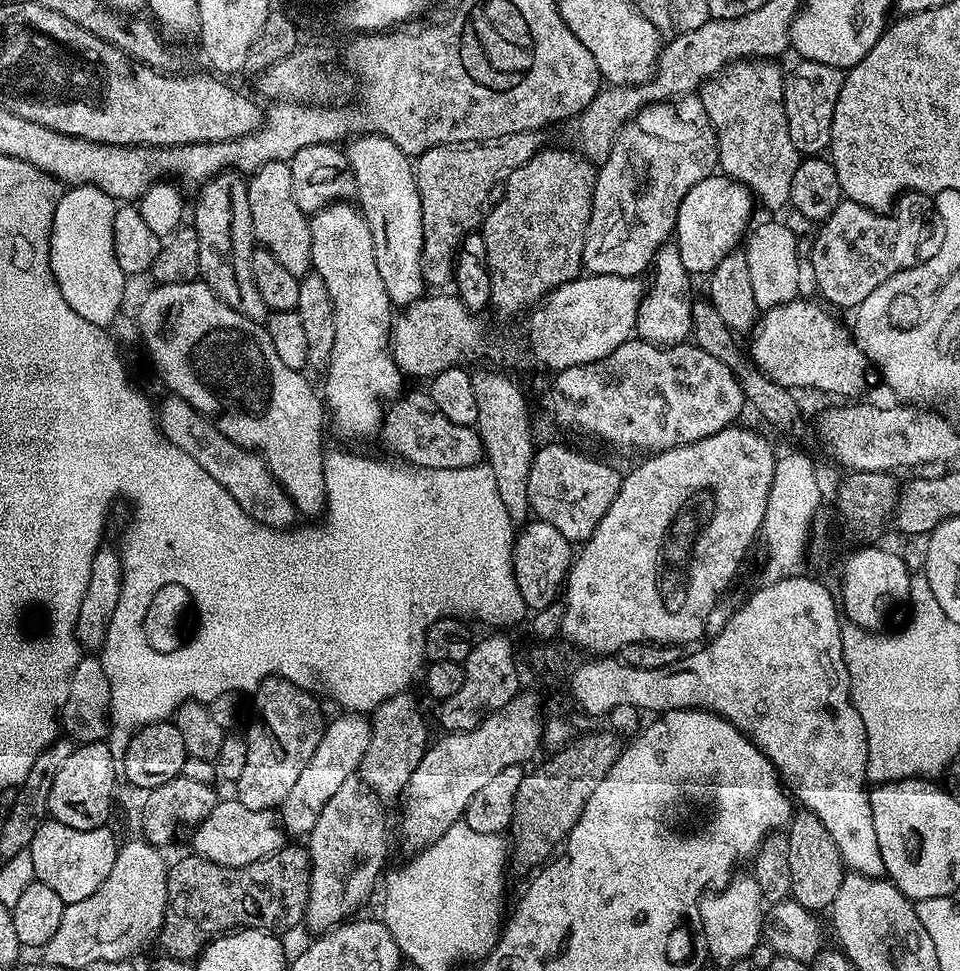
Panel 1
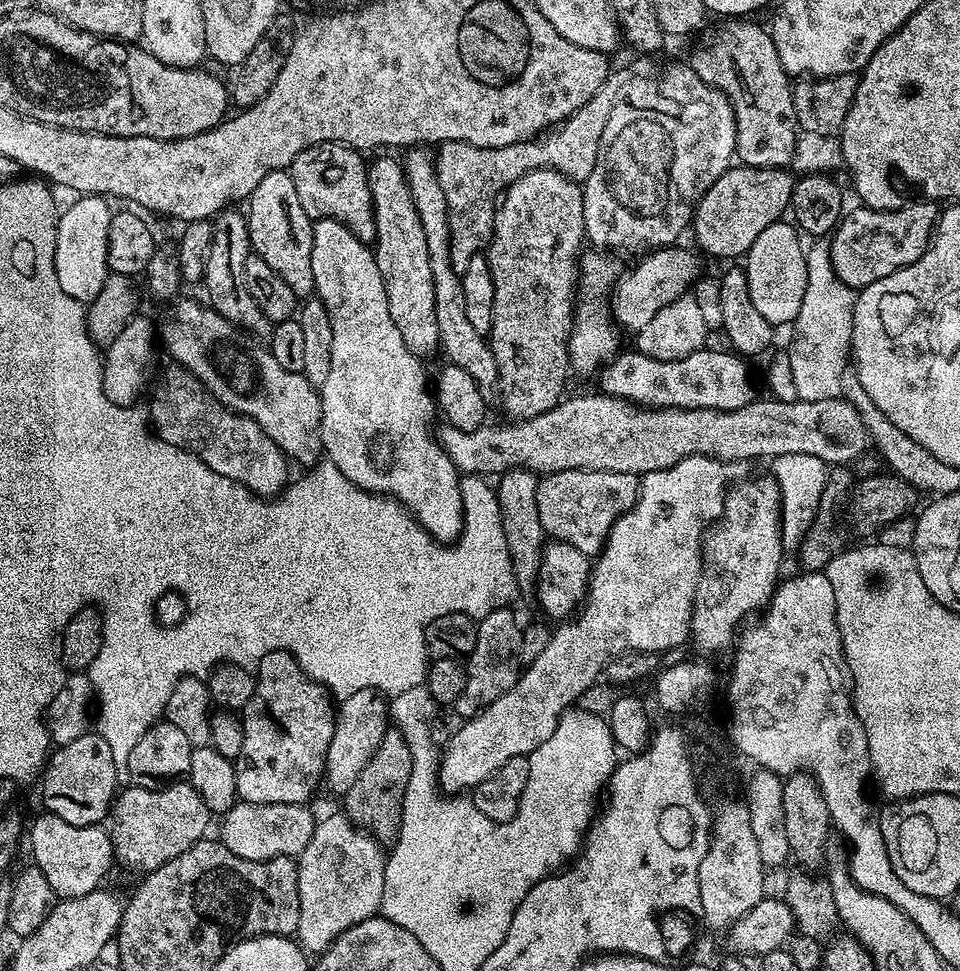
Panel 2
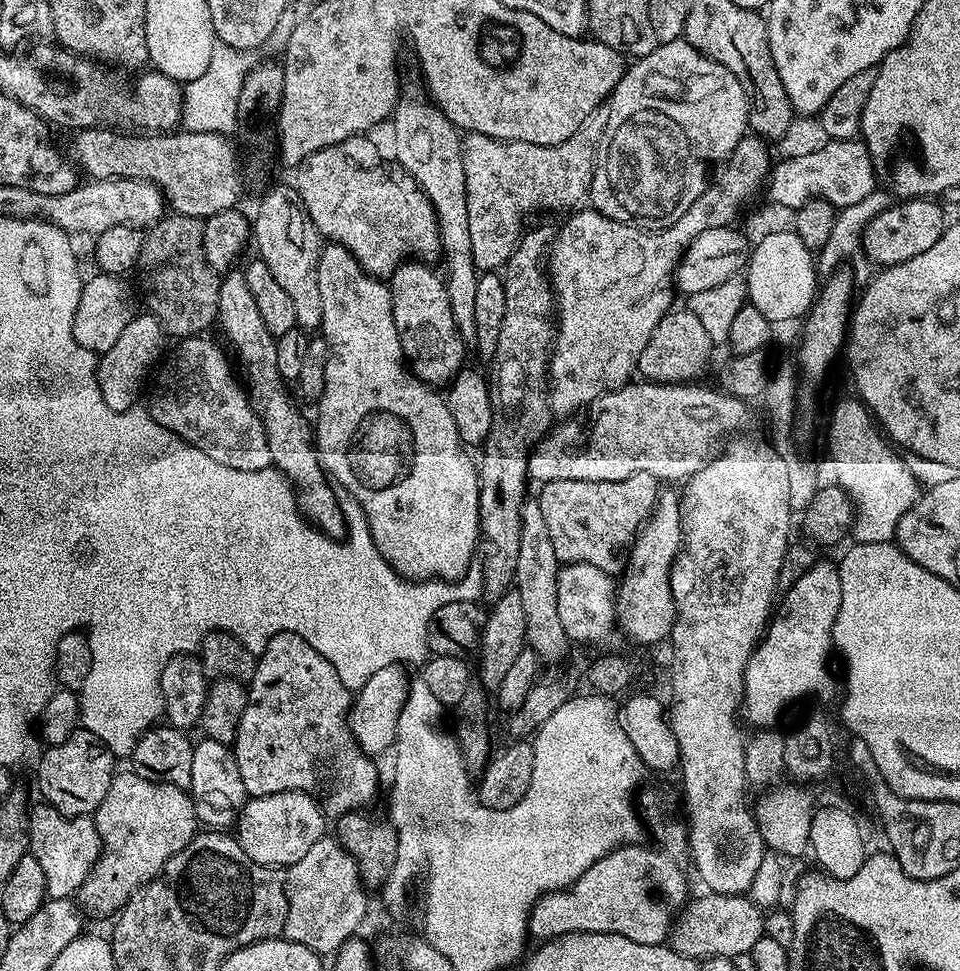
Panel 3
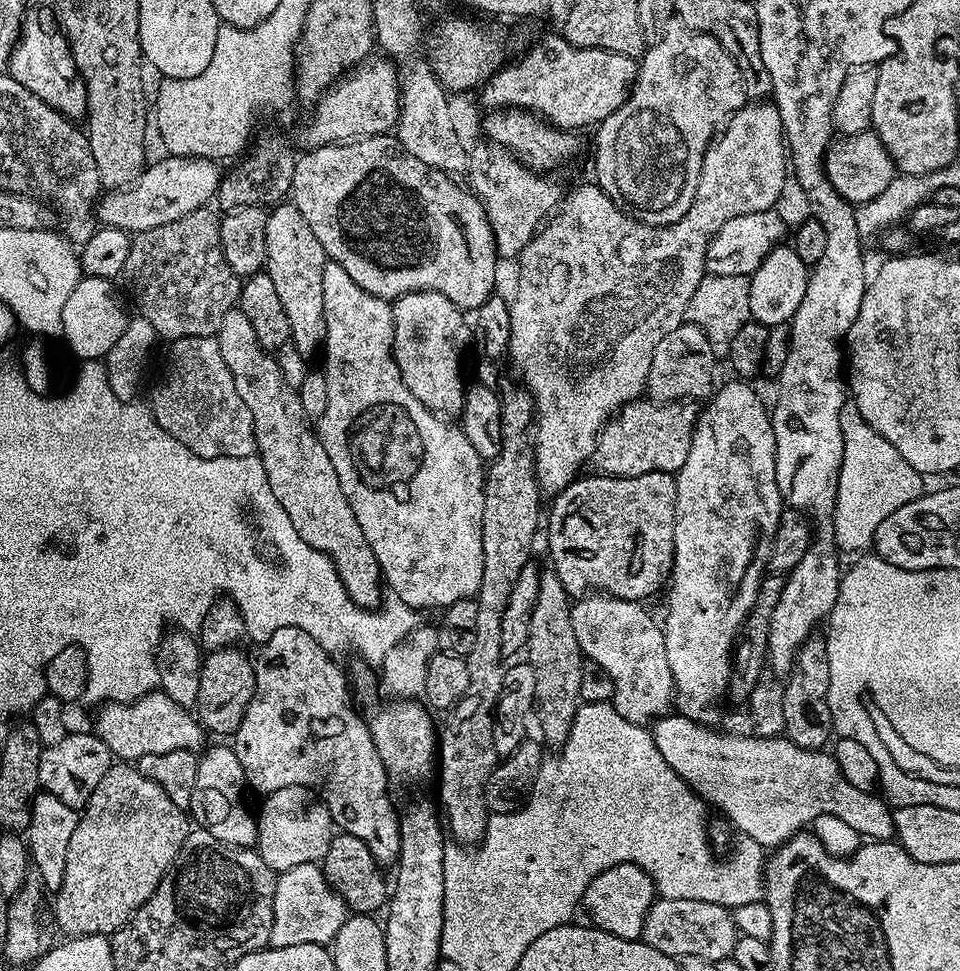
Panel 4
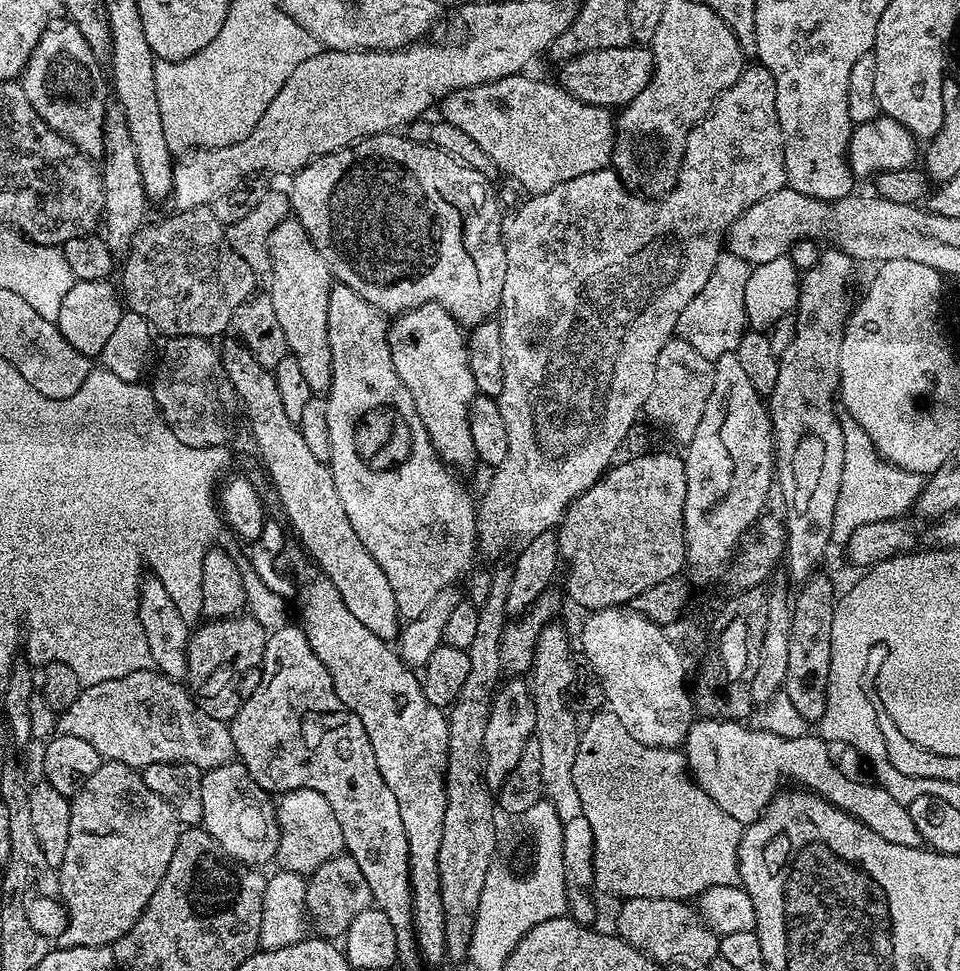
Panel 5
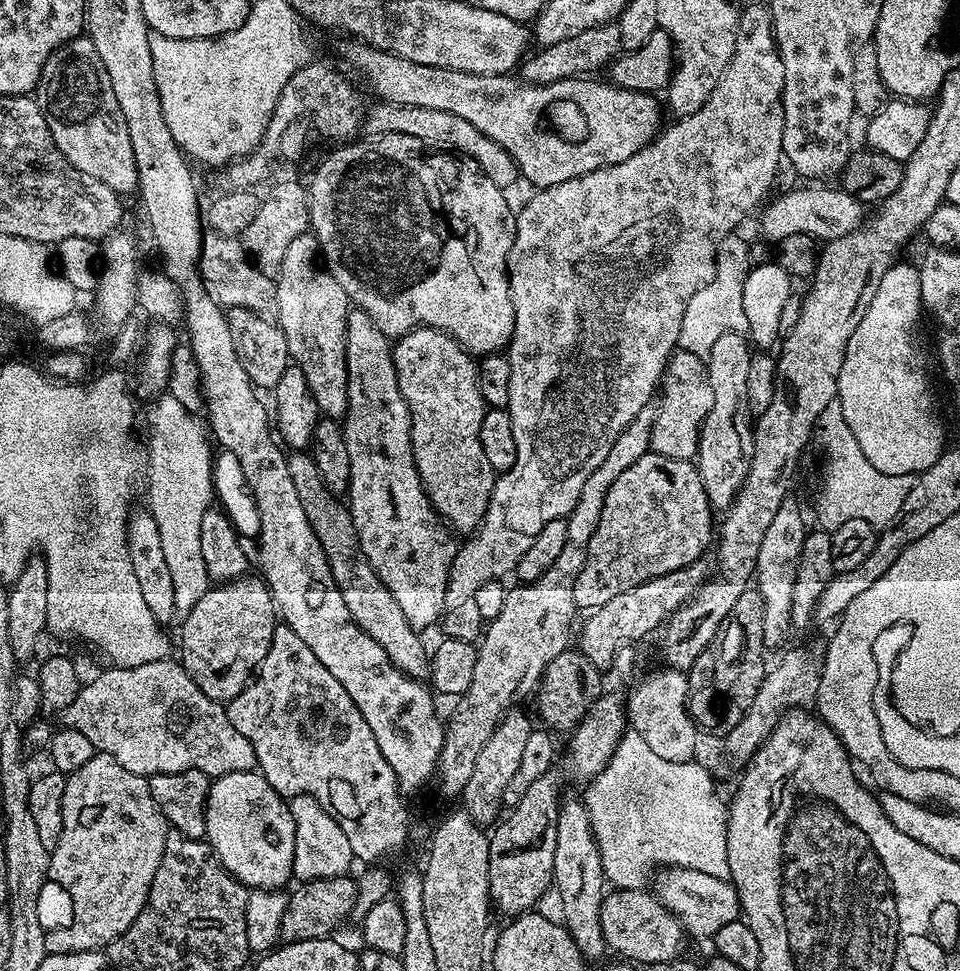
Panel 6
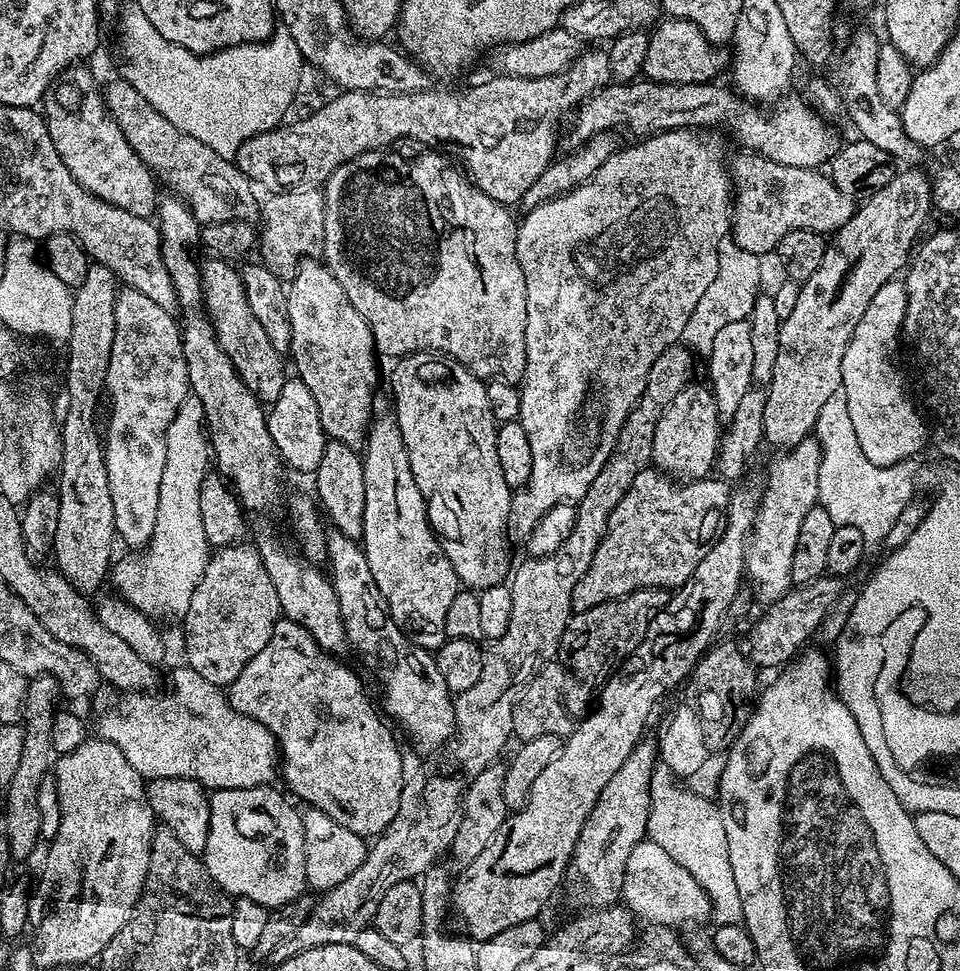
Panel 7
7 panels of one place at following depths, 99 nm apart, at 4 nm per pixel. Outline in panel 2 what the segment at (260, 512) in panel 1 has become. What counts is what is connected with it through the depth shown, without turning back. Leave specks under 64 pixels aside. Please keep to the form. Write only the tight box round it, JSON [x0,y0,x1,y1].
[150,366,289,497]

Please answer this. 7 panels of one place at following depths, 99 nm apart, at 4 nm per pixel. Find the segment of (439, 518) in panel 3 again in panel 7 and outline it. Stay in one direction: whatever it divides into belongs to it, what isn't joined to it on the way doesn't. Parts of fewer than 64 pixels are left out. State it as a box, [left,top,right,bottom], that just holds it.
[362,415,462,650]

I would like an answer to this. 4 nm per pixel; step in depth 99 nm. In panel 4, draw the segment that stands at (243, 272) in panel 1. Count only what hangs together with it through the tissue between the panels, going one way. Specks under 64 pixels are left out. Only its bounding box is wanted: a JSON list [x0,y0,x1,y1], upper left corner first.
[215,306,386,608]

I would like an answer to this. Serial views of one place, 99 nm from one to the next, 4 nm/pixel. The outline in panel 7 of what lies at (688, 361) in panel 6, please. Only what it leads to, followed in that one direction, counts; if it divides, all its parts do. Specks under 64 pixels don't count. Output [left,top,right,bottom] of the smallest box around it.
[652,383,722,482]

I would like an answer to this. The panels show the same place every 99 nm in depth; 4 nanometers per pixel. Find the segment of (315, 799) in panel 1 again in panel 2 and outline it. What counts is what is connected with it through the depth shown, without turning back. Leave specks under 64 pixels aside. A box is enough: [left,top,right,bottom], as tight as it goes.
[323,689,390,794]

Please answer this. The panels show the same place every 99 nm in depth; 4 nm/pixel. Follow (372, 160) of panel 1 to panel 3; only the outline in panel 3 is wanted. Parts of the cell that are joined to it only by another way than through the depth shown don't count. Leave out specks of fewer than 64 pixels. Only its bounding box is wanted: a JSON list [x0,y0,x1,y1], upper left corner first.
[390,262,465,386]

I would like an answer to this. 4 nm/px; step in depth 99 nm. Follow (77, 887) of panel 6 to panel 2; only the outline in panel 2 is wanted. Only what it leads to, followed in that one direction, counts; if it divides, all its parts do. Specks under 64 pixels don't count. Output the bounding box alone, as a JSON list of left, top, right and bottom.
[110,782,210,874]

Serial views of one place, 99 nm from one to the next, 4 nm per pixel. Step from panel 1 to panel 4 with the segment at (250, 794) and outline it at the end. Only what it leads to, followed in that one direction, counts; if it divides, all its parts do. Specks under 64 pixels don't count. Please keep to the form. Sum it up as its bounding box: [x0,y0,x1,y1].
[234,626,400,866]

